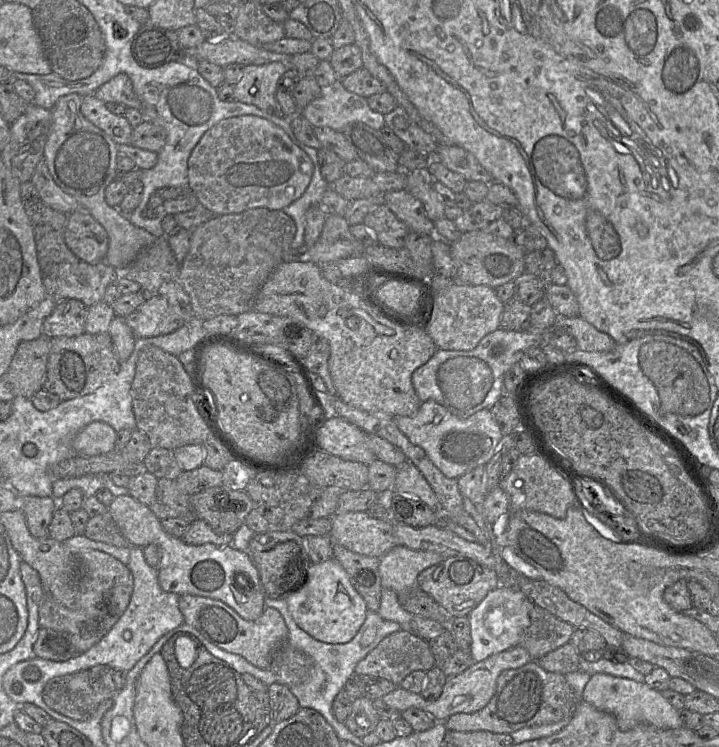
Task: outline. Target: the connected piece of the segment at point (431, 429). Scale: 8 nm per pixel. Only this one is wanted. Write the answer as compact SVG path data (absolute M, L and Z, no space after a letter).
M433 400L421 402L414 416L393 417L399 430L409 441L422 448L432 463L450 479L458 479L477 466L485 466L502 439L501 429L491 410L484 408L461 419Z

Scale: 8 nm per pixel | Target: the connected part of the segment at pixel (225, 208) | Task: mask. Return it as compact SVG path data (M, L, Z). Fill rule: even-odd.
M242 115L222 119L202 135L189 156L187 190L196 198L198 205L205 208L211 215L236 214L248 209L260 207L271 210L282 210L304 193L310 183L312 175L313 164L311 159L302 149L293 143L283 129L256 115Z

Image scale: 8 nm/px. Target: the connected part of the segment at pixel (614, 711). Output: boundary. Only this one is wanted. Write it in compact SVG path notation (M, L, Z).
M596 673L590 676L584 688L582 700L598 710L612 714L621 731L628 731L638 724L648 724L659 729L683 727L679 711L662 696L661 692L650 688L644 682Z

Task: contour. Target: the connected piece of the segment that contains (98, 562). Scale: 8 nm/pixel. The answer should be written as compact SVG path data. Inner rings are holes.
M85 550L78 553L80 563L80 608L69 609L50 593L43 593L39 605L39 626L67 634L75 654L89 650L114 626L126 610L134 586L129 568L116 558L99 550Z

